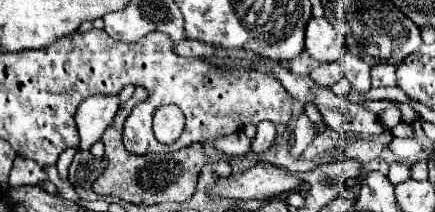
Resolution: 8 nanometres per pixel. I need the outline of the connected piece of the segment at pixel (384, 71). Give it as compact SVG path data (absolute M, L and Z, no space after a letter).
M374 65L372 67L372 85L374 87L396 85L396 65Z

